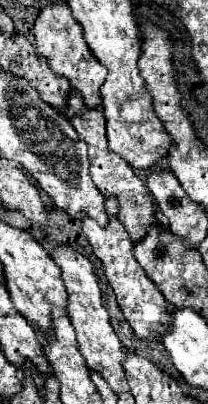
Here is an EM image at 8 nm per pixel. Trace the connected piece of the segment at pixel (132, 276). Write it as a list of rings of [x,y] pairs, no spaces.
[[[108,198],[106,202],[106,210],[108,210],[108,226],[100,228],[94,220],[82,220],[82,228],[84,234],[94,250],[94,254],[102,260],[104,266],[104,274],[106,280],[110,282],[116,302],[120,306],[120,310],[124,312],[124,318],[128,320],[128,324],[132,326],[134,334],[146,342],[154,342],[160,340],[162,330],[166,330],[166,322],[170,322],[170,312],[168,312],[168,304],[162,298],[160,290],[150,282],[150,278],[146,276],[146,272],[142,270],[142,266],[136,262],[134,252],[132,252],[132,242],[130,236],[124,228],[124,224],[118,220],[118,202],[114,198]]]

